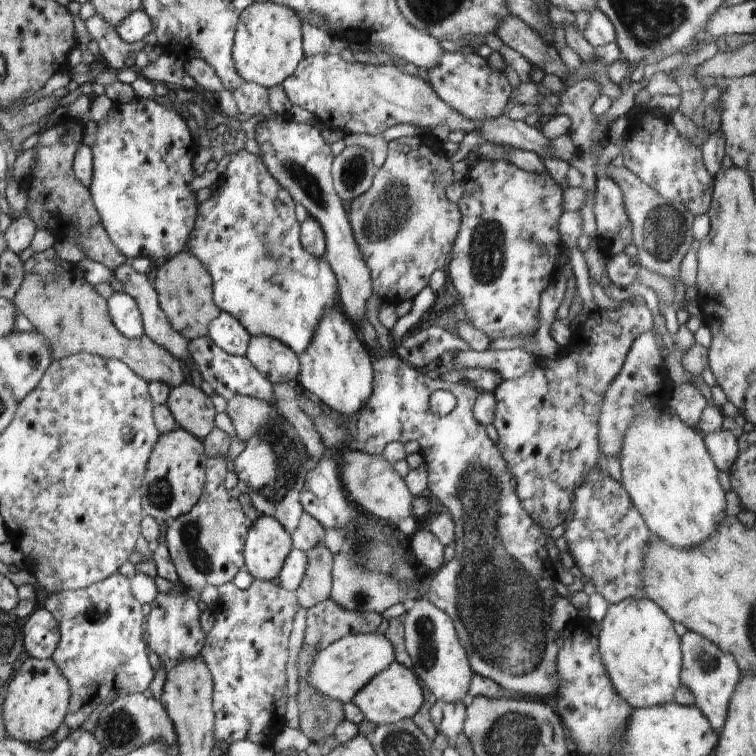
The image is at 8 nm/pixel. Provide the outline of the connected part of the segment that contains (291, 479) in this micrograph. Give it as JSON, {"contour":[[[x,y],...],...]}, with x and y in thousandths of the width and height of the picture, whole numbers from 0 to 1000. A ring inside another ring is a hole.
{"contour":[[[360,554],[349,566],[325,583],[325,593],[310,606],[310,626],[315,630],[315,646],[328,651],[339,676],[352,684],[364,684],[381,706],[393,700],[401,669],[396,651],[410,619],[410,606],[393,570],[381,558]]]}

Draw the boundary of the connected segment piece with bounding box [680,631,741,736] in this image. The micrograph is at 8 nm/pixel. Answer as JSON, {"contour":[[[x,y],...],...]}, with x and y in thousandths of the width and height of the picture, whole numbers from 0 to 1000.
{"contour":[[[909,835],[901,843],[901,866],[901,905],[917,918],[919,933],[930,940],[930,946],[951,974],[963,944],[966,922],[980,896],[975,876],[966,864],[958,862],[948,852],[918,835]]]}

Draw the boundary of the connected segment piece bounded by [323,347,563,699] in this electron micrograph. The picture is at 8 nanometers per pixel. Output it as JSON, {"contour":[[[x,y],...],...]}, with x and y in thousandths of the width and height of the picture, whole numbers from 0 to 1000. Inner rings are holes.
{"contour":[[[487,459],[487,466],[495,497],[492,521],[488,524],[488,529],[481,536],[481,540],[478,540],[470,549],[463,549],[462,552],[458,549],[448,549],[444,544],[440,544],[431,537],[429,537],[427,544],[433,549],[438,549],[444,553],[448,561],[454,562],[459,570],[455,590],[455,594],[458,595],[470,595],[487,599],[488,602],[503,603],[508,591],[515,585],[538,585],[542,582],[550,582],[554,585],[560,611],[563,611],[566,615],[565,644],[567,648],[565,652],[569,652],[573,659],[579,659],[585,669],[593,671],[598,688],[602,693],[602,713],[599,714],[602,720],[601,737],[587,749],[583,749],[582,754],[578,754],[577,759],[574,759],[574,765],[571,765],[569,778],[565,783],[566,794],[577,802],[577,804],[585,806],[590,810],[590,812],[593,812],[593,815],[598,819],[607,848],[616,861],[619,876],[622,877],[627,892],[634,892],[635,894],[647,897],[648,899],[656,902],[656,905],[660,905],[660,907],[664,907],[664,910],[669,910],[669,913],[675,913],[675,915],[688,915],[688,918],[693,918],[693,921],[720,925],[724,921],[733,921],[733,918],[737,918],[737,905],[739,901],[738,893],[735,892],[737,884],[734,870],[738,858],[741,857],[742,847],[745,845],[741,843],[741,837],[733,836],[728,828],[729,802],[733,798],[731,791],[738,788],[733,771],[738,769],[738,765],[735,762],[733,745],[729,742],[725,735],[725,730],[722,729],[724,705],[720,704],[716,696],[709,693],[704,688],[704,684],[693,675],[693,672],[690,672],[688,661],[685,661],[685,657],[683,656],[681,635],[679,634],[677,626],[669,616],[669,610],[661,601],[660,590],[648,582],[643,574],[642,566],[630,556],[630,553],[627,553],[624,542],[628,529],[635,519],[619,507],[611,508],[611,504],[590,505],[573,501],[562,495],[556,495],[548,485],[540,484],[540,481],[537,481],[533,476],[529,476],[524,468],[520,468],[516,464],[508,464],[507,462],[493,463]],[[575,515],[593,516],[593,519],[598,519],[598,521],[603,525],[604,530],[601,541],[590,550],[582,550],[575,546],[573,548],[571,544],[569,544],[566,530],[569,522],[575,517]]]}

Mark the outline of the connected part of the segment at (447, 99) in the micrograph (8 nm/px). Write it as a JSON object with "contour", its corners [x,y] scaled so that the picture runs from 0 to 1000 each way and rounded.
{"contour":[[[587,67],[579,77],[577,90],[571,87],[566,93],[566,103],[569,103],[567,112],[593,140],[603,146],[608,153],[632,161],[664,153],[677,122],[669,94],[667,91],[661,95],[652,94],[646,89],[644,78],[627,67],[614,71]]]}

